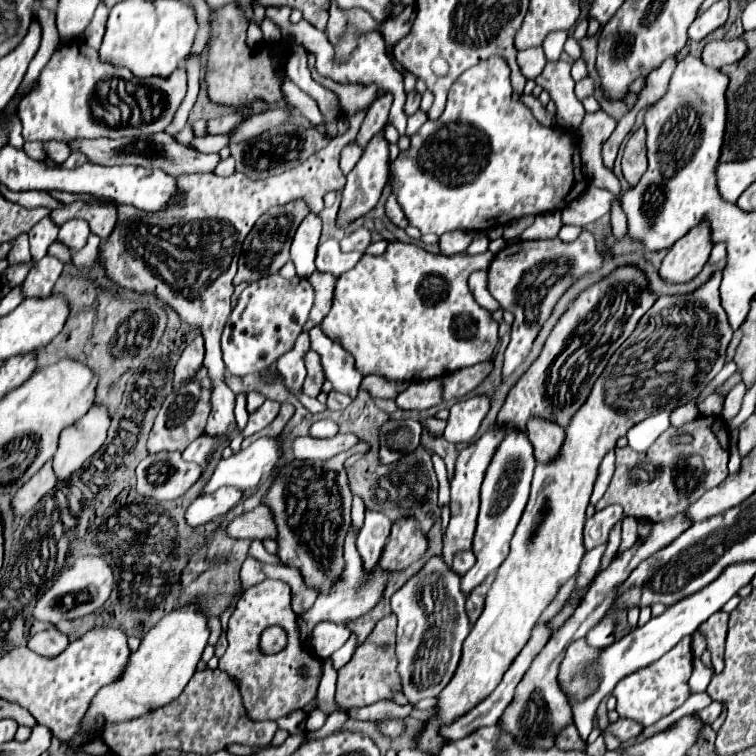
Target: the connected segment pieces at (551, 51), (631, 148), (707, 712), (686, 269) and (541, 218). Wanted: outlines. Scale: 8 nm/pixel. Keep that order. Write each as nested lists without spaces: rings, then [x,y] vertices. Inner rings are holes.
[[[553,32],[553,34],[549,34],[549,36],[545,38],[543,50],[545,50],[545,58],[547,58],[549,62],[559,60],[559,56],[563,54],[563,44],[565,44],[565,40],[567,40],[565,32]]]
[[[641,126],[627,142],[623,154],[623,176],[629,184],[635,184],[647,170],[647,148],[645,148],[645,128]]]
[[[711,702],[707,708],[703,708],[703,710],[697,712],[697,716],[703,718],[705,722],[713,722],[719,714],[721,714],[721,704],[719,702]]]
[[[701,222],[681,240],[677,240],[661,262],[659,276],[671,284],[691,282],[707,264],[713,242],[709,238],[709,224]]]
[[[559,210],[546,212],[536,216],[534,223],[520,235],[522,241],[545,240],[557,237],[562,227]]]

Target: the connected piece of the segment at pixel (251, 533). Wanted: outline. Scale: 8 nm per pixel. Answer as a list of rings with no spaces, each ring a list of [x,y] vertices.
[[[257,506],[255,510],[233,518],[225,526],[225,532],[231,538],[249,538],[249,540],[253,540],[253,538],[263,540],[267,536],[275,538],[275,534],[277,534],[277,530],[273,526],[273,516],[267,506]]]

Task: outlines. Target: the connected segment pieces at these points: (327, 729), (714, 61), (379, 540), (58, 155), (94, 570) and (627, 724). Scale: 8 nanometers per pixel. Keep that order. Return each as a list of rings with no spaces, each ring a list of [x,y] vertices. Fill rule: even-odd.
[[[334,712],[328,716],[323,728],[317,731],[307,731],[308,741],[324,738],[341,729],[343,724],[349,719],[348,715],[343,712]]]
[[[741,38],[735,40],[713,40],[703,48],[701,60],[711,68],[721,68],[725,64],[733,64],[741,60],[747,52],[747,46]]]
[[[365,510],[365,522],[357,538],[357,550],[365,566],[371,568],[377,564],[389,536],[389,528],[391,528],[391,520],[385,514],[377,510]]]
[[[43,142],[43,150],[51,160],[61,160],[61,162],[65,162],[67,156],[71,154],[65,142]]]
[[[77,558],[71,568],[59,574],[59,580],[37,600],[33,608],[33,616],[41,622],[59,624],[61,620],[73,620],[85,614],[95,612],[111,594],[113,588],[113,570],[103,558]]]
[[[617,718],[617,722],[611,722],[611,724],[605,728],[605,732],[617,736],[621,742],[623,742],[623,740],[629,740],[631,736],[637,736],[641,730],[643,730],[643,726],[641,726],[639,722],[629,720],[629,718]]]

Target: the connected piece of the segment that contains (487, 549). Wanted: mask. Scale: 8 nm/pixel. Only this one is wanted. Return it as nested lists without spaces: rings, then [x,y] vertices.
[[[507,430],[503,442],[499,444],[481,486],[481,512],[477,518],[477,532],[473,540],[473,554],[477,556],[475,566],[461,578],[461,590],[463,594],[469,594],[475,586],[479,586],[489,572],[495,572],[501,562],[509,554],[509,542],[515,534],[515,528],[521,520],[521,514],[525,510],[527,498],[529,498],[529,484],[535,468],[533,458],[533,446],[527,440],[525,432]]]

